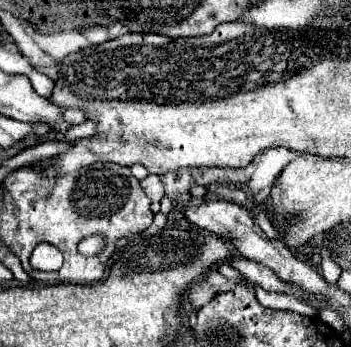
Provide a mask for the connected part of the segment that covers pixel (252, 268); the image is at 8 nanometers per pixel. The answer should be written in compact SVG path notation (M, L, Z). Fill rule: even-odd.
M235 255L231 259L231 265L249 281L261 285L265 291L279 291L279 293L289 293L289 295L295 295L295 291L291 291L291 287L279 283L279 279L275 279L275 273L259 267L257 263L251 263L249 259L243 259L239 255Z

